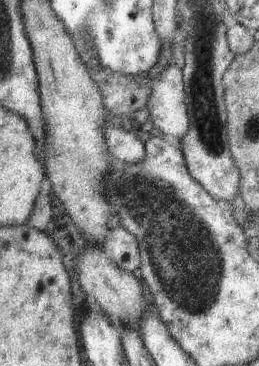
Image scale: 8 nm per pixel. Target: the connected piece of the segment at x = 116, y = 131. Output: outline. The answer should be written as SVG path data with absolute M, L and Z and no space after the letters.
M107 118L106 123L103 125L103 136L108 153L123 162L133 164L139 162L145 156L145 145L140 142L137 136L124 130L118 122L113 121L111 118Z

